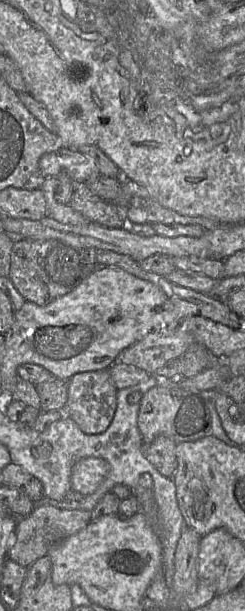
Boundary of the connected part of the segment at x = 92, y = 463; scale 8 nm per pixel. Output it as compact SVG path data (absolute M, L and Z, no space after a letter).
M82 458L72 467L71 489L83 495L92 494L105 480L109 471L110 464L103 458Z

